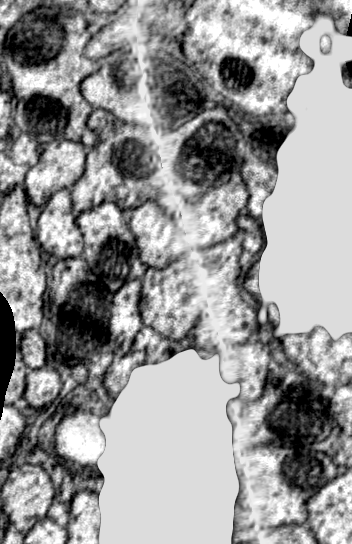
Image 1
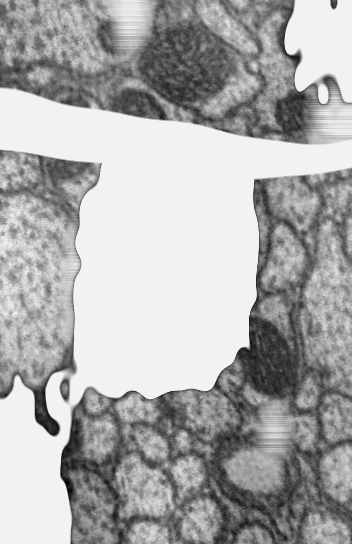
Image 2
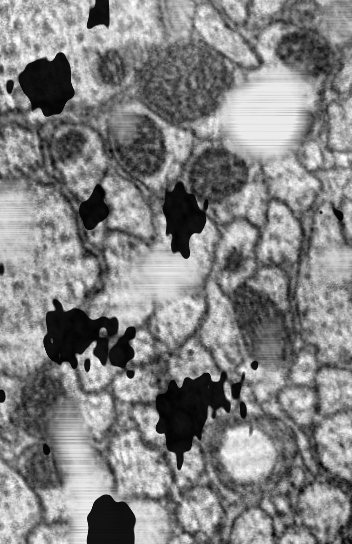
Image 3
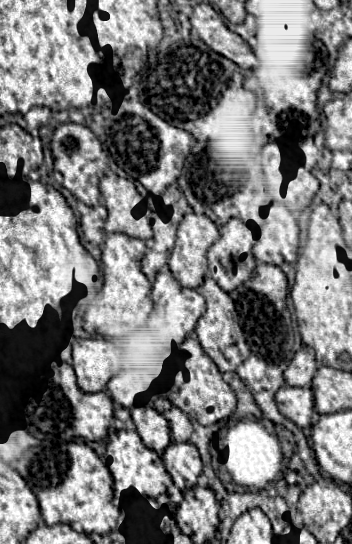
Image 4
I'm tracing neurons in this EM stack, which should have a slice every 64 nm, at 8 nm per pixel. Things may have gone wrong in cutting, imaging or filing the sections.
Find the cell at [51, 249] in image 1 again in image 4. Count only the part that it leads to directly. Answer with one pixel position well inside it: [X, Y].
[277, 242]

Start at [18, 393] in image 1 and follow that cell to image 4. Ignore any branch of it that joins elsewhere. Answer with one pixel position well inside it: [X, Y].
[334, 390]

